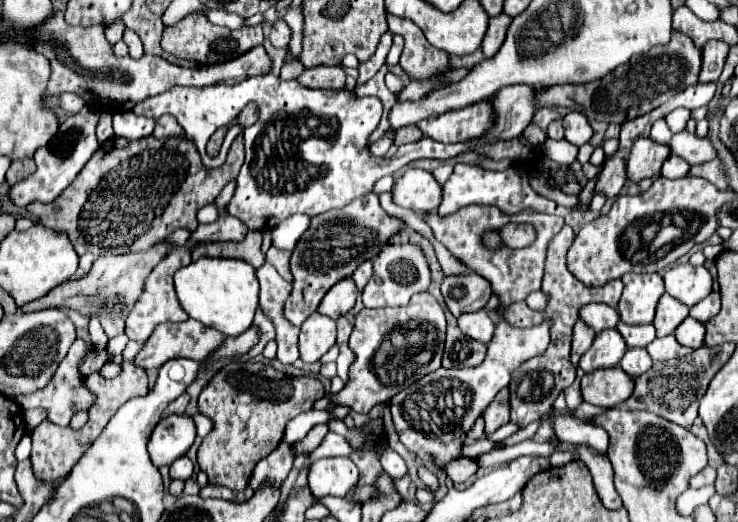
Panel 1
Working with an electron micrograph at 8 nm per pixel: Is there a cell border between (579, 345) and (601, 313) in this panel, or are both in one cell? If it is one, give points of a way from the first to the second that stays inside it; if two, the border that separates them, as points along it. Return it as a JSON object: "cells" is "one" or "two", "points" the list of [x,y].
{"cells":"two","points":[[579,319],[582,322],[584,322],[584,324],[589,329],[592,329],[596,333]]}

